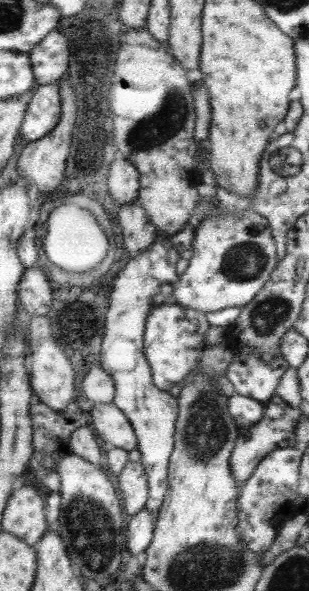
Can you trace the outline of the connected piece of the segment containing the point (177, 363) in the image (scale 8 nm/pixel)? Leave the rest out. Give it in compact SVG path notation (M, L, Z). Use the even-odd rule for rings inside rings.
M177 303L157 305L145 321L143 351L152 371L152 383L161 391L177 386L199 365L199 355L205 345L205 333L210 323L197 309L185 309Z

